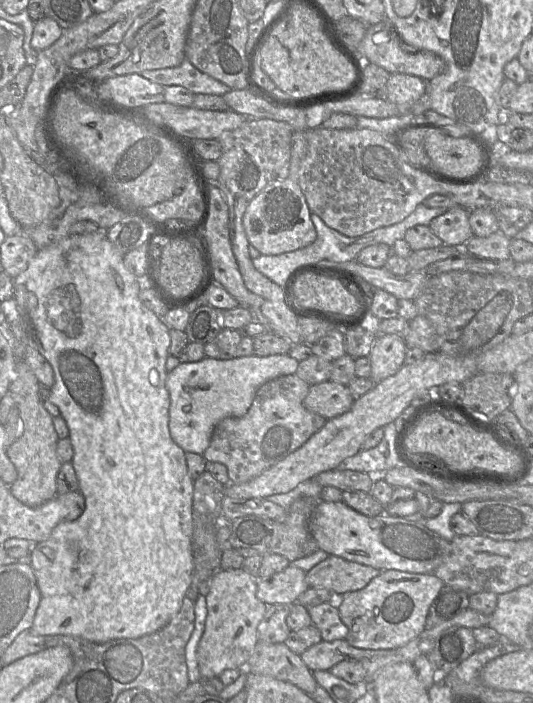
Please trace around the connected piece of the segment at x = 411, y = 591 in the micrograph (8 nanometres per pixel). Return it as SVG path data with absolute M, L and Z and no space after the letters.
M383 570L364 588L337 595L337 608L348 627L347 642L361 649L394 649L406 645L425 629L433 600L445 585L434 573Z

